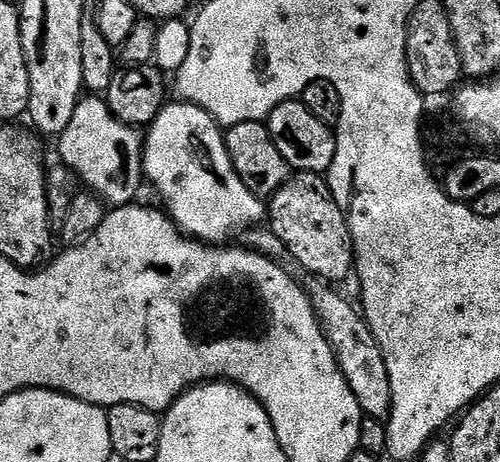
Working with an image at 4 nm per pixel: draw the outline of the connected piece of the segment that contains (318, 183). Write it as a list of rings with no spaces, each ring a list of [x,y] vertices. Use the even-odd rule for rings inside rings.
[[[295,172],[269,198],[269,227],[289,248],[293,258],[297,258],[307,272],[326,282],[343,280],[352,275],[355,267],[355,247],[351,244],[351,231],[341,206],[333,198],[326,179],[317,172]]]

